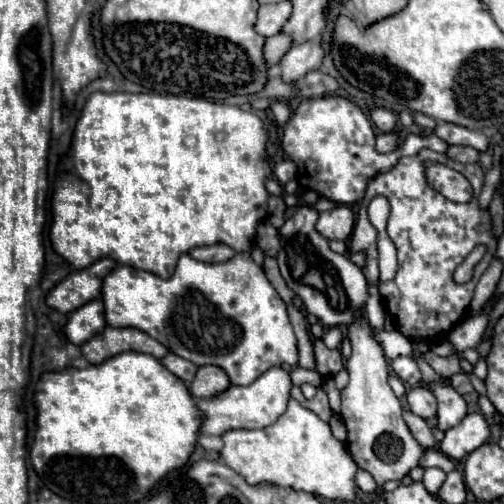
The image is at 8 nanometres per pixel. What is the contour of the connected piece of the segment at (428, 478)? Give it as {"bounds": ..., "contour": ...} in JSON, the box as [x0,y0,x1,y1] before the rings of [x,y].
{"bounds":[422,468,446,496],"contour":[[[426,468],[424,478],[422,478],[422,484],[426,486],[426,490],[428,490],[430,494],[436,496],[438,490],[442,488],[444,480],[446,480],[446,474],[444,474],[440,468]]]}

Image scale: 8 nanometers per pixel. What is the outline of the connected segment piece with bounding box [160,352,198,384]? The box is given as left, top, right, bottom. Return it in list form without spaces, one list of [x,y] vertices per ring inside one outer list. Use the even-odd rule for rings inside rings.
[[[168,352],[160,362],[162,362],[174,376],[178,376],[178,378],[180,378],[182,382],[186,382],[186,384],[194,378],[194,374],[196,374],[196,370],[198,370],[194,364],[190,364],[188,360],[182,360],[180,356],[174,356],[172,352]]]

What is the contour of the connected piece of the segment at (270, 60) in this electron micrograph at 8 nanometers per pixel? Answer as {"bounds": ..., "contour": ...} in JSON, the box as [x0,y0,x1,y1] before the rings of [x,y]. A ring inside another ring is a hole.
{"bounds":[264,36,290,68],"contour":[[[270,36],[266,42],[264,42],[264,62],[268,68],[276,66],[280,62],[280,58],[286,54],[286,50],[290,48],[290,36]]]}

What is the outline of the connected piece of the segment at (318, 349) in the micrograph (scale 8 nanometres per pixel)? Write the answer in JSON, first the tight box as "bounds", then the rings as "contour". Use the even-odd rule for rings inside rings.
{"bounds":[314,338,344,376],"contour":[[[314,338],[314,354],[316,354],[316,364],[318,372],[322,376],[334,376],[344,368],[340,350],[328,350],[322,342],[322,338]]]}

